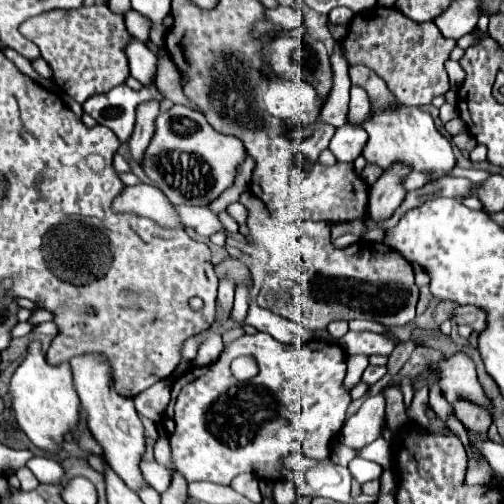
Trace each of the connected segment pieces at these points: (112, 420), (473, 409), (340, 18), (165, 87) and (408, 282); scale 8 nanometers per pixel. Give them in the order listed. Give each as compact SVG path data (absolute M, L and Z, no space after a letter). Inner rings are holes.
M78 355L70 359L70 365L74 371L74 387L78 391L80 403L90 417L90 431L94 433L96 441L104 447L108 465L118 473L118 477L124 483L128 483L132 491L138 491L148 483L144 481L138 469L138 461L144 453L144 427L134 409L134 401L116 393L112 365L108 363L108 359L104 359L104 355Z
M456 401L454 413L456 413L458 421L466 427L466 431L470 431L474 435L484 435L488 431L488 427L492 425L492 415L484 407L478 407L468 401Z
M336 7L336 9L328 15L328 19L330 19L332 23L338 23L338 25L350 23L352 17L354 17L354 13L352 13L348 7Z
M162 49L162 55L158 59L158 77L156 77L156 87L160 87L160 91L166 95L166 99L170 99L176 105L186 105L194 111L200 111L196 105L186 101L186 95L182 93L182 89L178 89L178 77L180 73L176 71L176 65L172 63L172 57L166 53L166 49Z
M250 191L240 195L240 203L248 209L250 235L266 247L270 259L264 267L266 279L258 293L258 305L270 309L290 321L300 323L310 331L324 331L336 319L368 319L386 327L402 327L414 321L420 289L414 283L412 265L384 243L356 241L348 247L334 247L330 243L330 225L324 221L298 221L290 225L276 225L264 211L264 203ZM310 269L324 269L322 277ZM276 271L288 271L280 279Z

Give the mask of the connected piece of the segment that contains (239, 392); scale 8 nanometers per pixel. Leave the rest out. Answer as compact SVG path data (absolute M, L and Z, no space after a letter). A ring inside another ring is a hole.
M244 333L224 347L218 361L206 367L192 367L192 371L174 381L172 401L164 413L164 429L168 431L172 447L174 471L178 471L188 483L210 481L216 485L230 485L240 473L256 473L256 477L264 481L282 481L290 479L288 469L282 467L282 457L292 451L302 451L310 459L328 459L332 443L346 421L348 405L352 403L350 391L344 387L344 377L346 353L336 341L284 345L268 333ZM240 355L254 355L258 361L260 373L250 381L238 381L230 371L230 363Z

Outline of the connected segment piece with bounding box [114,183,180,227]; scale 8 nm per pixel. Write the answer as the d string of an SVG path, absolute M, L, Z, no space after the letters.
M142 183L136 187L126 187L122 197L116 199L114 207L118 211L130 211L130 213L148 217L162 227L178 227L180 225L168 197L160 189L156 189L148 183Z

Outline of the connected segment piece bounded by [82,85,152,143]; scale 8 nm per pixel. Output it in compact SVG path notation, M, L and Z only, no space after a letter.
M118 85L104 95L90 97L82 107L98 125L112 129L120 143L126 143L132 137L132 127L136 123L136 107L144 103L148 95L152 95L152 91L132 91L126 85Z

